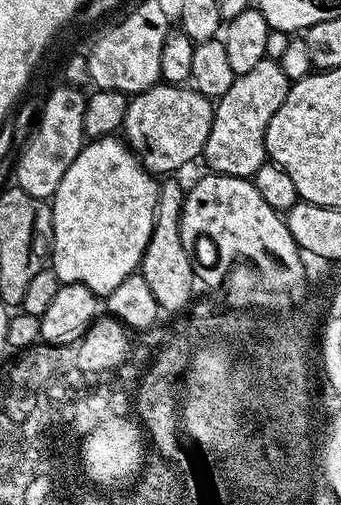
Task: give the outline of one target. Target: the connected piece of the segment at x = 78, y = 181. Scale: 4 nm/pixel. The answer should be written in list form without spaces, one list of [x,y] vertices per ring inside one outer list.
[[[109,135],[85,143],[84,147],[80,149],[78,158],[74,158],[70,170],[66,170],[62,182],[58,182],[58,190],[50,198],[52,206],[52,251],[50,253],[50,267],[52,271],[56,273],[56,277],[66,284],[81,284],[82,286],[86,286],[90,291],[95,292],[97,297],[107,298],[110,294],[110,290],[114,290],[114,286],[126,282],[126,278],[133,275],[133,273],[139,269],[142,258],[144,257],[144,251],[150,242],[152,231],[154,230],[154,222],[156,221],[156,199],[159,193],[157,177],[149,174],[146,169],[140,165],[132,149],[128,147],[123,139],[117,138],[115,135]]]

